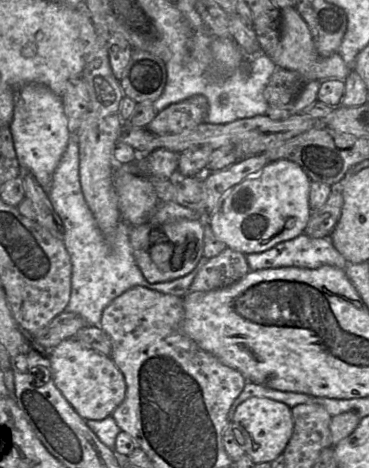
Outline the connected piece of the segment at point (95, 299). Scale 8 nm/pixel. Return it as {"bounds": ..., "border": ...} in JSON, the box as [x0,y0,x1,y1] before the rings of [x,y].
{"bounds":[49,138,207,326],"border":[[[71,138],[55,170],[49,190],[53,209],[60,217],[64,231],[64,244],[72,264],[71,294],[64,311],[80,315],[88,325],[99,326],[103,310],[116,297],[135,286],[145,287],[163,294],[183,297],[207,259],[202,258],[187,275],[172,281],[149,283],[137,266],[129,240],[130,225],[122,218],[114,235],[105,239],[98,228],[93,213],[87,205],[79,177],[79,148],[76,139]]]}

